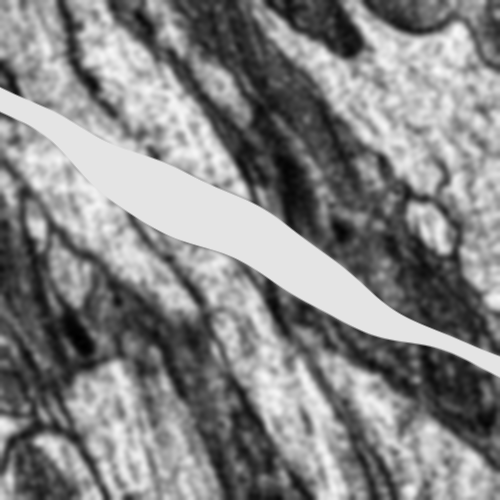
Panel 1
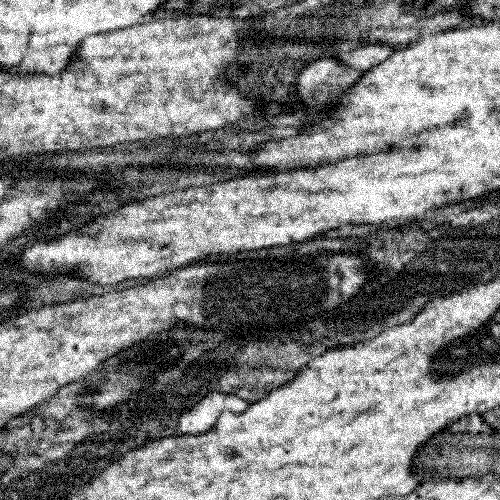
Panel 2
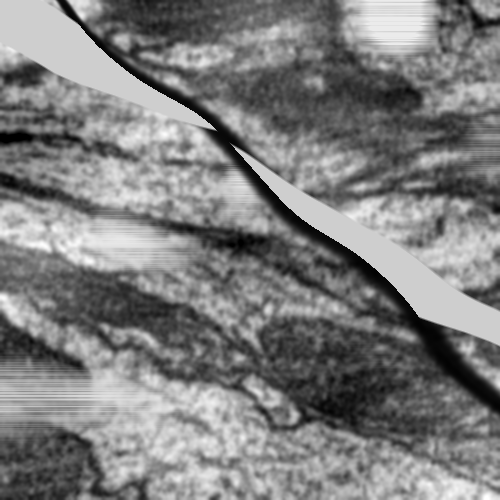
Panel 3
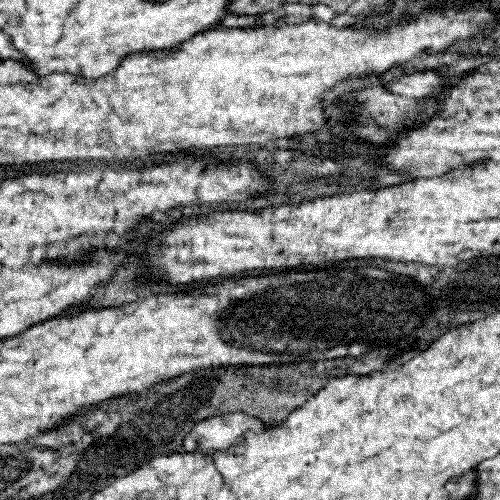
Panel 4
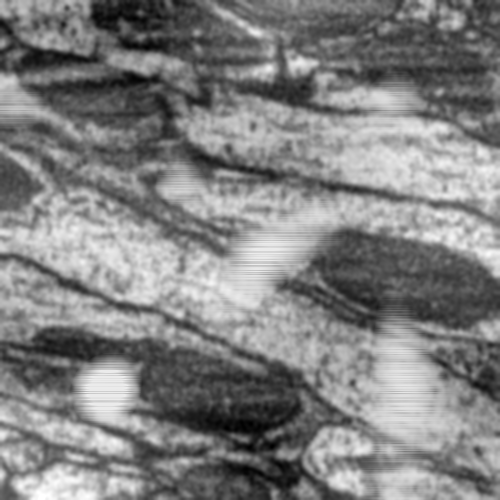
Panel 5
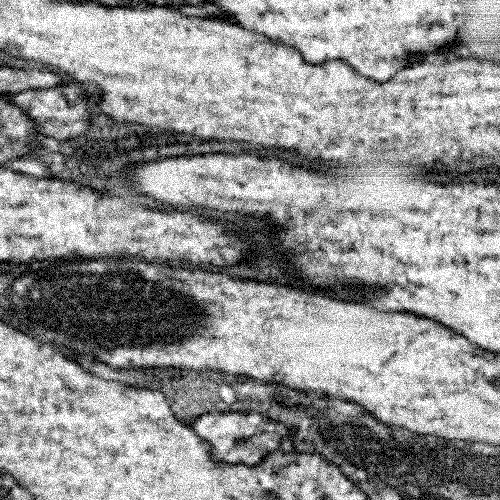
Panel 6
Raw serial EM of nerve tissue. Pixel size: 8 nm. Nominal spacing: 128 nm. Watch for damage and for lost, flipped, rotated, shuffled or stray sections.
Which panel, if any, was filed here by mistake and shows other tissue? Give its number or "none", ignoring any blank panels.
none

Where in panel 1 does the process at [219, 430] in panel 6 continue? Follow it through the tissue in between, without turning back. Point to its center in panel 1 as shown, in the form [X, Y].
[426, 219]

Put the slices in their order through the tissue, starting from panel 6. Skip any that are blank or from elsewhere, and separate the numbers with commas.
6, 4, 2, 1, 3, 5

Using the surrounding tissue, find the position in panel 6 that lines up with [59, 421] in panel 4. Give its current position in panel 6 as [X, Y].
[418, 421]

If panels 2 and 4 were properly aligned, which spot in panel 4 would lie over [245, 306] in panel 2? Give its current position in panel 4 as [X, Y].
[253, 330]

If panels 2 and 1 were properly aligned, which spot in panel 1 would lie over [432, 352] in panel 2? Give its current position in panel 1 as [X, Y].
[300, 24]

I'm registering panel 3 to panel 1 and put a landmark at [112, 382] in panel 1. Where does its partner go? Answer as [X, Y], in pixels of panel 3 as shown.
[286, 43]

